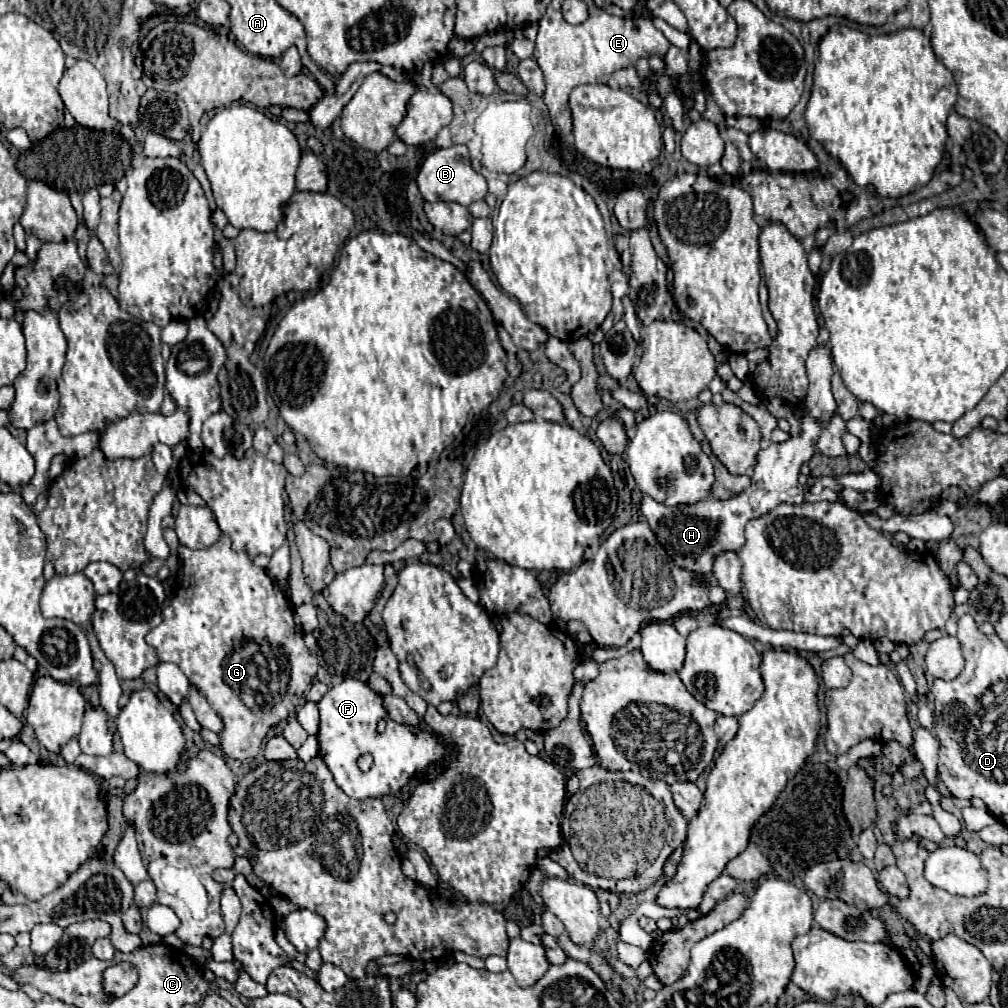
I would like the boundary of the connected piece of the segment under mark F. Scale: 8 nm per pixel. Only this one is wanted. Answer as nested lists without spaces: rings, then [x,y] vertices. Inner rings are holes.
[[[346,678],[344,682],[332,686],[326,696],[318,702],[320,708],[320,730],[318,730],[318,740],[320,740],[320,756],[324,758],[324,762],[328,764],[330,772],[334,774],[336,784],[350,796],[356,800],[364,800],[364,798],[380,798],[386,794],[396,794],[400,792],[400,788],[418,774],[432,774],[438,764],[444,762],[444,758],[448,756],[448,748],[446,744],[432,732],[422,730],[420,734],[412,734],[404,724],[398,724],[394,720],[388,718],[386,708],[382,704],[382,696],[372,692],[372,688],[360,680],[354,678]],[[380,720],[386,720],[386,728],[384,732],[378,732],[376,726]],[[362,754],[370,754],[374,758],[374,764],[370,768],[368,774],[360,772],[360,768],[356,766],[356,760]]]

